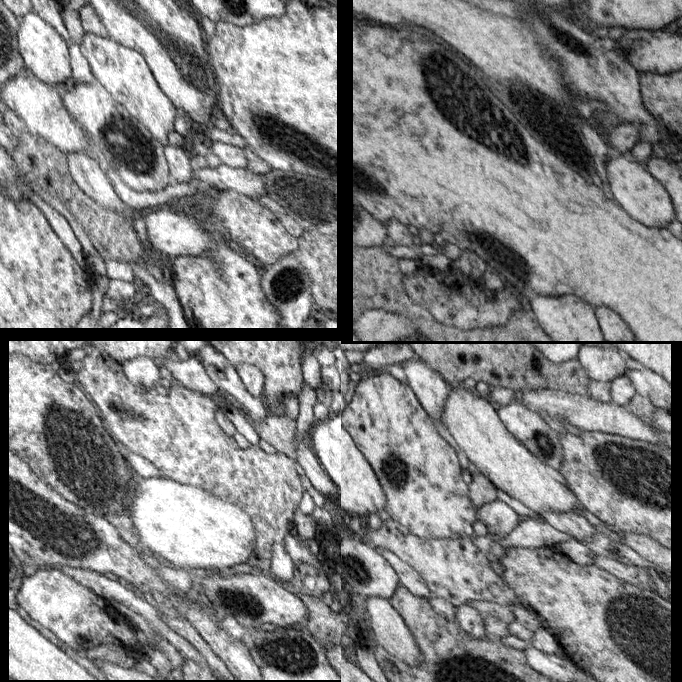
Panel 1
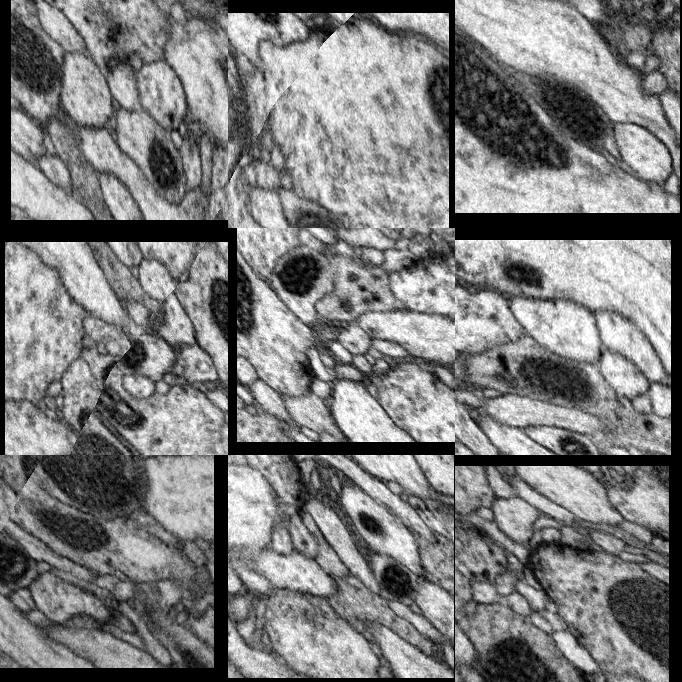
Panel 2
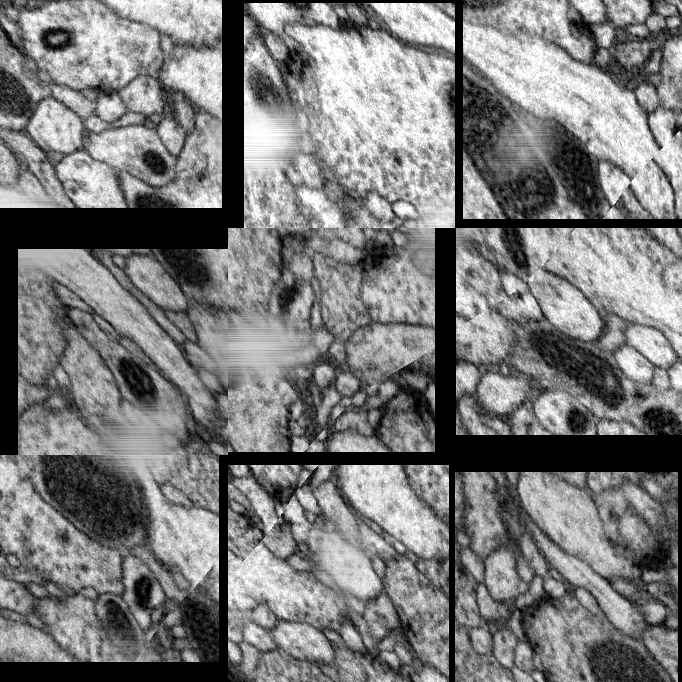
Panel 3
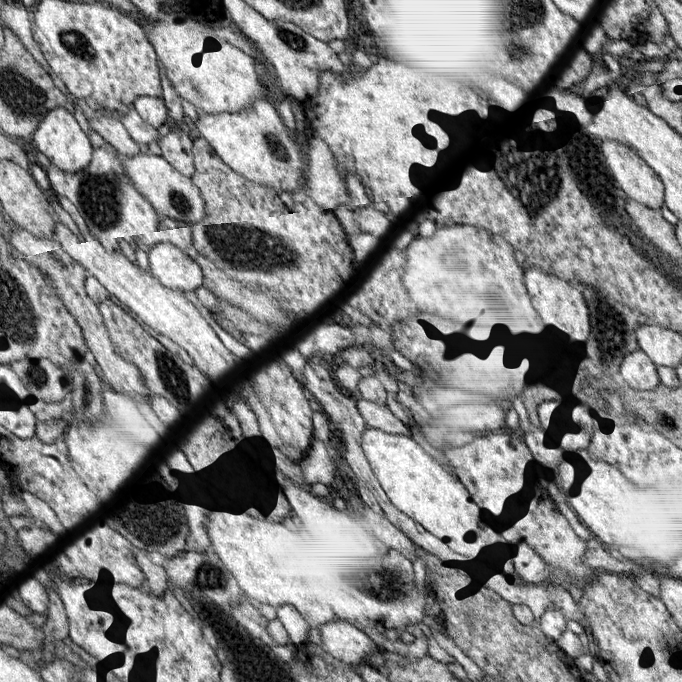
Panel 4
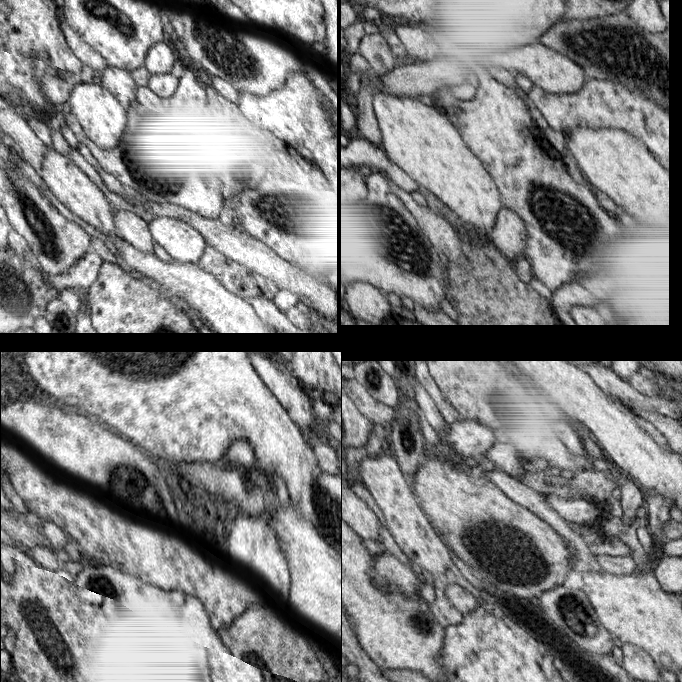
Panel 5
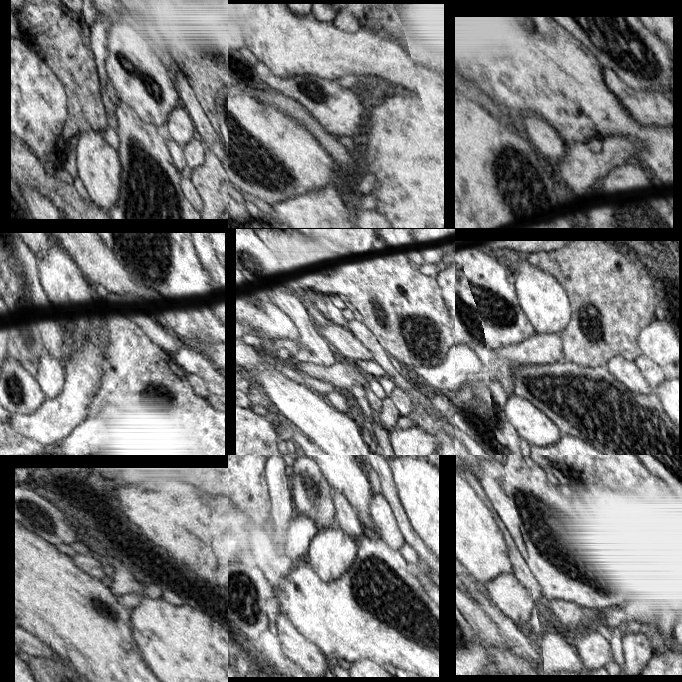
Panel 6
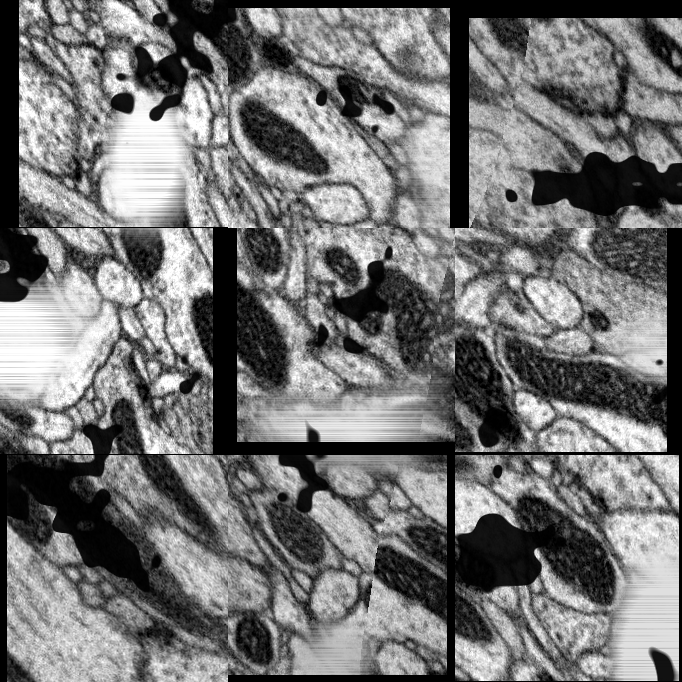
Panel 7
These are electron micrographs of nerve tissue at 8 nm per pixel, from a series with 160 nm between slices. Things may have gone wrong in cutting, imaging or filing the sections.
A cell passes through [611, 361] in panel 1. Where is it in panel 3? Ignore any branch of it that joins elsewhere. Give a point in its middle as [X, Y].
[631, 361]

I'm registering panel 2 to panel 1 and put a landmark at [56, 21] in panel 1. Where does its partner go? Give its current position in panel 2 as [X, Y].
[89, 45]

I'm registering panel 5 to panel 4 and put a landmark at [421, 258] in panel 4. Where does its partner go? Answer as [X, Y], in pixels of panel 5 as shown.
[97, 618]

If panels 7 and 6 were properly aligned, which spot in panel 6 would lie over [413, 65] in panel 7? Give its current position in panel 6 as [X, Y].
[395, 48]

